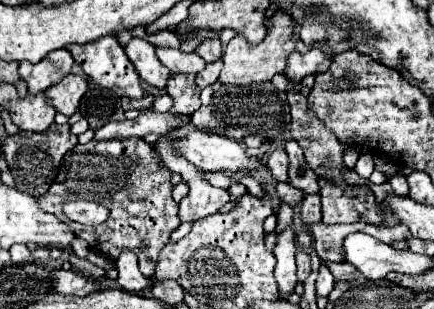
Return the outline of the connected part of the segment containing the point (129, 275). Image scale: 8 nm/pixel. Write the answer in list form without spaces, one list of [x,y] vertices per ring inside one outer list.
[[[125,250],[119,260],[115,262],[117,270],[119,270],[119,278],[117,278],[117,284],[127,290],[127,292],[141,292],[145,288],[151,286],[151,280],[145,278],[141,272],[139,272],[139,266],[137,266],[137,258],[135,254],[131,254],[129,250]]]

